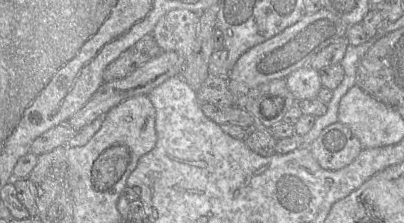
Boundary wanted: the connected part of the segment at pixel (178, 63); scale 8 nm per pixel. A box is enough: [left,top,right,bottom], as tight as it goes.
[67,51,186,132]

